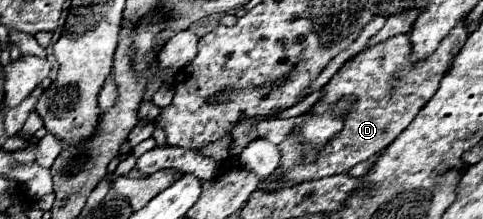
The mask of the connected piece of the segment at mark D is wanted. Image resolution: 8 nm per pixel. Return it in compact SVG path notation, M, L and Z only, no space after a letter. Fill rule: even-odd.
M461 21L451 31L451 35L447 35L441 41L441 47L427 61L417 63L415 67L409 63L409 59L411 59L409 35L389 37L387 41L353 57L349 63L345 63L333 75L329 85L325 85L323 99L311 109L311 115L323 115L325 111L331 111L339 99L353 95L357 101L351 105L351 111L347 113L343 131L325 145L319 159L311 165L301 163L301 143L297 141L297 137L289 135L289 139L285 139L279 145L281 167L273 175L285 171L287 181L305 183L305 181L313 181L313 179L321 179L321 177L329 177L329 175L347 173L359 161L365 161L371 155L385 149L415 119L417 111L421 111L421 107L437 93L439 81L441 81L449 61L463 47L465 39L467 39L467 31L465 31L465 23ZM393 75L397 75L399 79L393 79Z

